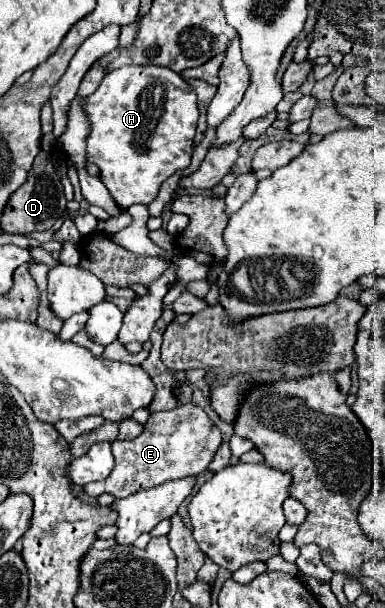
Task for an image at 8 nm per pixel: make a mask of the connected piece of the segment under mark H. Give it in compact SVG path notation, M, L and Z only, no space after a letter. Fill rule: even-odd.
M120 67L106 73L100 87L82 101L88 115L90 133L86 137L86 161L98 165L100 181L106 185L120 209L128 209L134 203L152 203L160 185L176 171L190 165L194 149L194 133L198 121L196 93L192 87L168 67Z

